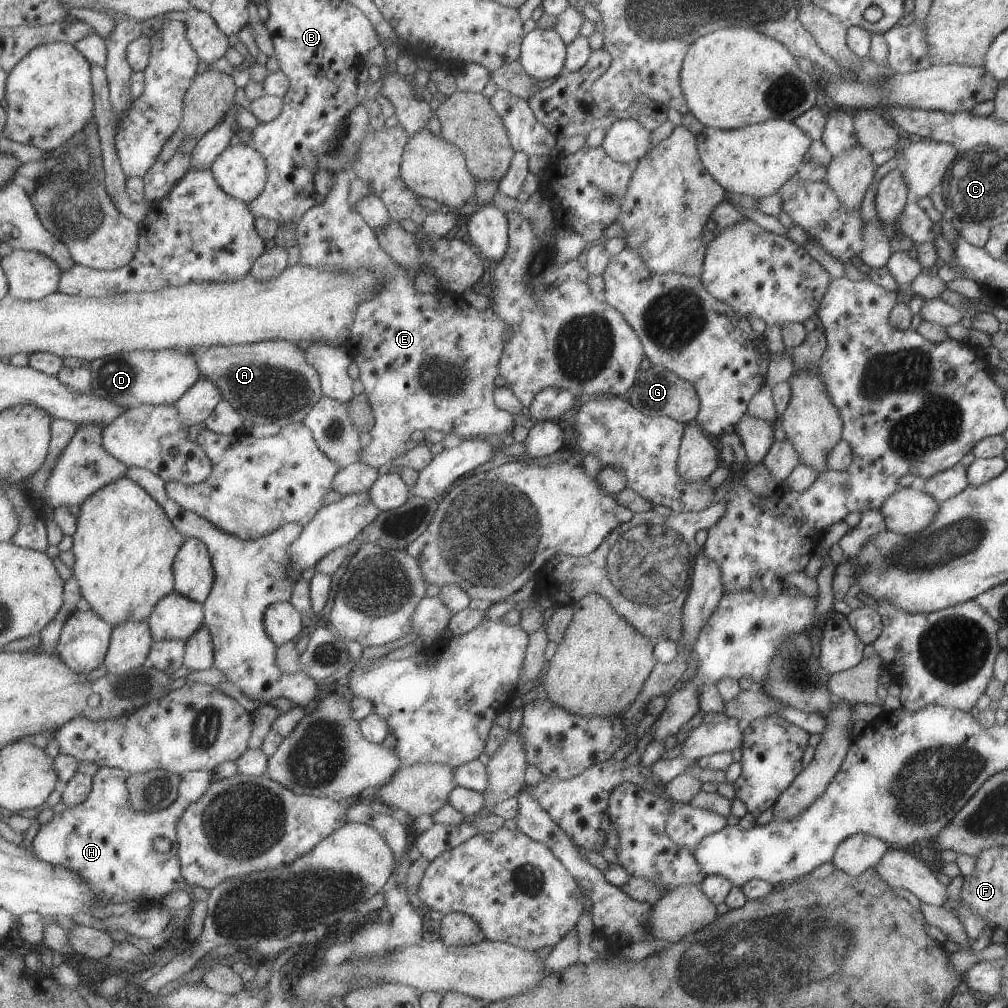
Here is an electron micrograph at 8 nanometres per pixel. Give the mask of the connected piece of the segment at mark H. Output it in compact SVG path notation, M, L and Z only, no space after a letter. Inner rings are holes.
M101 767L99 773L94 777L94 788L91 796L86 802L75 807L65 809L61 814L51 820L50 824L41 827L34 837L33 848L37 856L41 856L45 862L51 862L54 866L65 866L71 872L79 872L91 888L95 888L107 904L121 904L122 902L133 901L136 907L146 907L150 901L154 904L167 894L181 890L188 892L192 886L187 883L182 872L182 861L178 842L178 825L183 814L191 804L201 800L214 783L211 771L190 771L183 776L183 783L180 787L179 799L163 812L147 814L133 810L131 806L130 789L127 788L128 778L132 774L115 767ZM160 836L171 842L171 848L167 853L161 854L155 850L153 840Z

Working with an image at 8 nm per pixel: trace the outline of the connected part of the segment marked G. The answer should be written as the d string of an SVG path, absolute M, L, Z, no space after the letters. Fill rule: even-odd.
M651 365L645 372L639 372L639 380L632 386L628 402L640 414L649 417L668 417L683 425L692 423L699 412L699 398L693 386L661 366Z

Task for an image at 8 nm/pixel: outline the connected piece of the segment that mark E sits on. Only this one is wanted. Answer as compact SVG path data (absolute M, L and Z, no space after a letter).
M351 166L332 171L332 174L334 183L327 200L308 211L297 226L300 263L311 268L331 268L343 272L361 267L385 276L381 292L357 308L355 325L351 328L351 338L346 345L360 368L359 379L376 418L370 443L361 450L361 462L381 470L389 469L391 460L403 458L409 452L405 444L411 440L411 434L417 431L424 433L434 429L445 435L453 433L463 440L494 439L497 435L509 434L516 426L515 416L498 408L494 396L495 378L500 376L503 352L511 338L509 326L495 314L493 306L479 312L464 295L442 289L434 293L415 290L415 276L383 250L376 230L365 221L364 216L357 210L351 210L349 190L351 181L355 179Z

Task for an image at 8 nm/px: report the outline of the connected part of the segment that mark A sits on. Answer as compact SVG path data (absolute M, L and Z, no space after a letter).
M267 340L254 344L231 344L231 346L195 346L189 350L202 376L211 378L223 392L223 400L229 402L245 420L254 425L279 424L282 428L305 420L313 408L323 399L322 379L311 366L303 351L289 340Z

